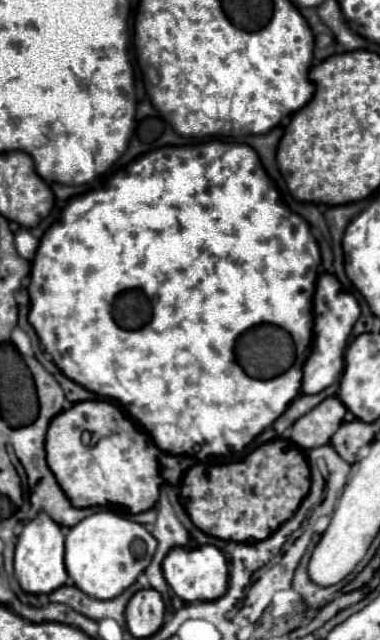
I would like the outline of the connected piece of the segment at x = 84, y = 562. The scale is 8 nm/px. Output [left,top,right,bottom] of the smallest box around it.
[65,512,155,600]

